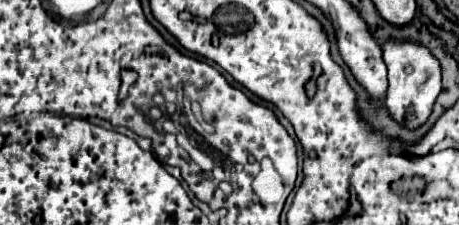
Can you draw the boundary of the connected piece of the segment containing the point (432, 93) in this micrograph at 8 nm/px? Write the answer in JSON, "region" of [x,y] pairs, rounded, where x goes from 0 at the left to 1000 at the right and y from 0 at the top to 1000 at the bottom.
{"region":[[[843,178],[834,196],[834,258],[847,311],[847,391],[839,462],[852,516],[878,542],[887,569],[917,560],[943,480],[952,418],[961,409],[961,284],[948,240],[908,178]]]}

